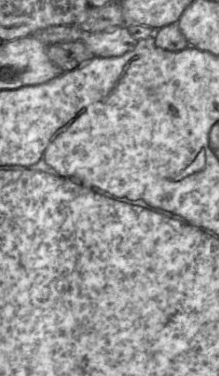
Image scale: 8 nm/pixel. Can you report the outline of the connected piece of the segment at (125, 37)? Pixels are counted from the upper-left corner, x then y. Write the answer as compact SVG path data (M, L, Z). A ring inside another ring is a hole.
M126 26L97 33L83 32L82 42L95 57L101 58L122 56L138 46L138 41L130 35Z

